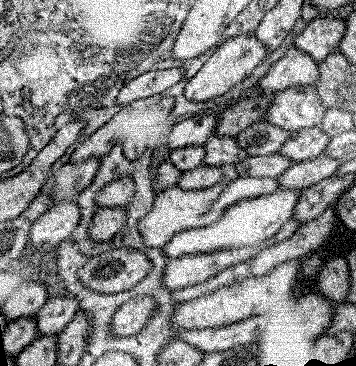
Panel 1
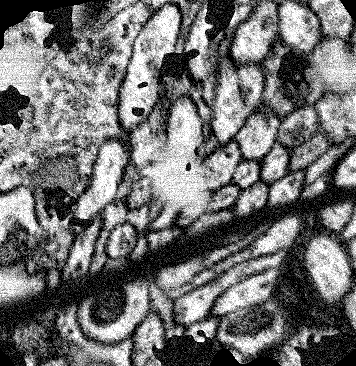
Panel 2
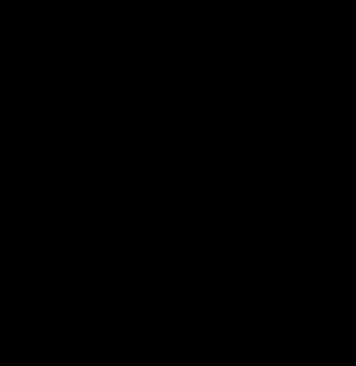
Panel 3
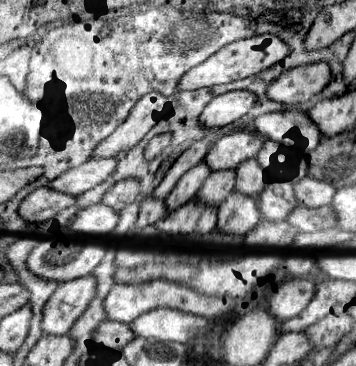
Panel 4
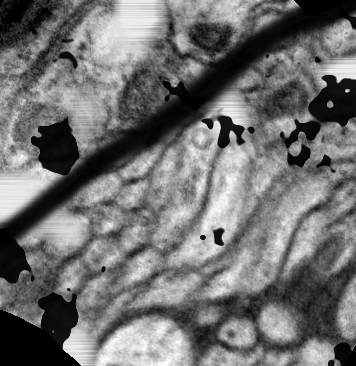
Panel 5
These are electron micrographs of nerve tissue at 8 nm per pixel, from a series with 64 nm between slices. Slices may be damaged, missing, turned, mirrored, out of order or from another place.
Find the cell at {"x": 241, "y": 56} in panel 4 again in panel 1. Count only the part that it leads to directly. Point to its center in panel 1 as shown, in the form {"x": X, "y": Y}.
{"x": 202, "y": 31}

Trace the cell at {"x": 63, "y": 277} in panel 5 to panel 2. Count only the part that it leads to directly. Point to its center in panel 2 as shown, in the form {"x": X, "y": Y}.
{"x": 297, "y": 129}

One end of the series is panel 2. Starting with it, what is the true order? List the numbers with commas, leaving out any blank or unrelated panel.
2, 4, 5, 1

